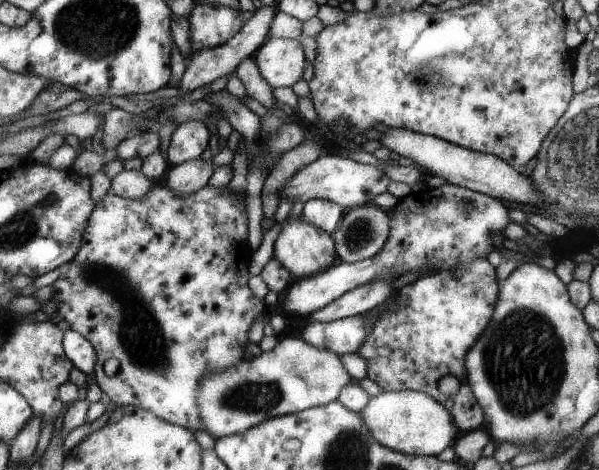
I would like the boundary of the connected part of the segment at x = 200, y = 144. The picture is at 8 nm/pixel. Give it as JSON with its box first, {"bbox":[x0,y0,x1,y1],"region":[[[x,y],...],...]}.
{"bbox":[168,120,210,166],"region":[[[190,120],[173,130],[168,149],[168,161],[172,166],[200,157],[208,147],[210,131],[202,122]]]}

